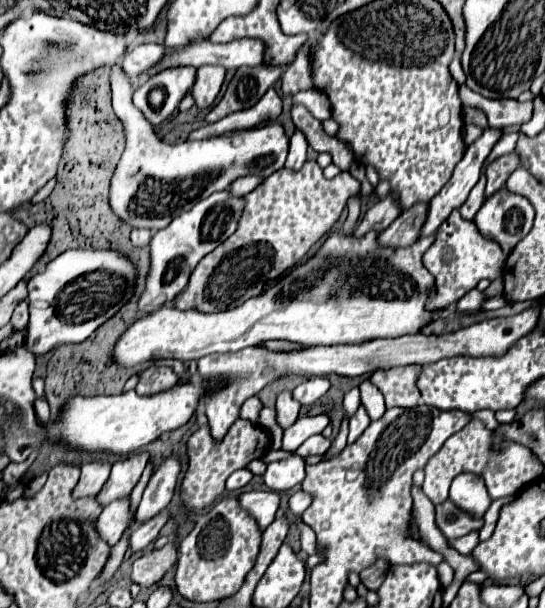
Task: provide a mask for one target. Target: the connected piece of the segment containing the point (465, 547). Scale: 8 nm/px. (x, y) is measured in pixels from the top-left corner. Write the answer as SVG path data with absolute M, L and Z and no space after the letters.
M477 530L471 532L471 534L467 534L467 536L463 536L463 538L455 539L451 542L451 546L453 546L455 550L459 550L463 556L472 554L477 544L479 544L479 532L477 532Z

